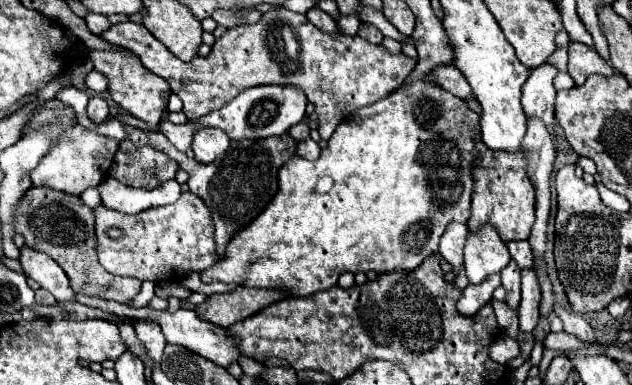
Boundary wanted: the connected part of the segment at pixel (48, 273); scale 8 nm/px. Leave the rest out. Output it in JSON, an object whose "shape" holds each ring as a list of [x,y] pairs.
{"shape":[[[27,244],[19,250],[19,264],[25,272],[25,276],[33,278],[41,288],[49,290],[57,302],[75,300],[75,292],[69,288],[67,274],[61,270],[59,264],[53,262],[51,256],[45,256],[43,252],[33,252]]]}

